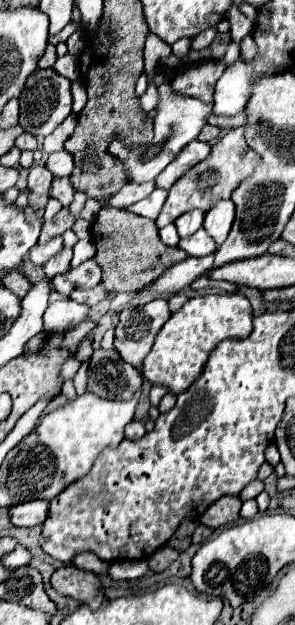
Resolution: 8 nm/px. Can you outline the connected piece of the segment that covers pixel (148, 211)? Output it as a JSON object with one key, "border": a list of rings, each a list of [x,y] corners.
{"border":[[[154,189],[146,199],[130,205],[128,209],[136,215],[142,215],[142,217],[148,217],[148,219],[156,219],[158,213],[162,211],[164,207],[164,199],[168,197],[168,191],[166,189]]]}

